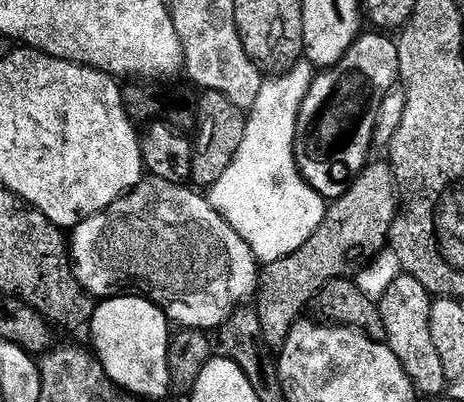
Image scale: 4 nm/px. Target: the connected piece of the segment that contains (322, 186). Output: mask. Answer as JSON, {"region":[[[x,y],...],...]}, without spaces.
{"region":[[[377,30],[358,36],[336,66],[314,75],[313,85],[301,103],[293,156],[301,176],[326,201],[340,201],[350,187],[349,179],[360,177],[370,163],[369,151],[375,145],[375,116],[365,109],[365,88],[361,84],[370,80],[380,90],[389,90],[394,87],[393,79],[396,81],[399,76],[397,45],[385,36],[388,35]]]}

